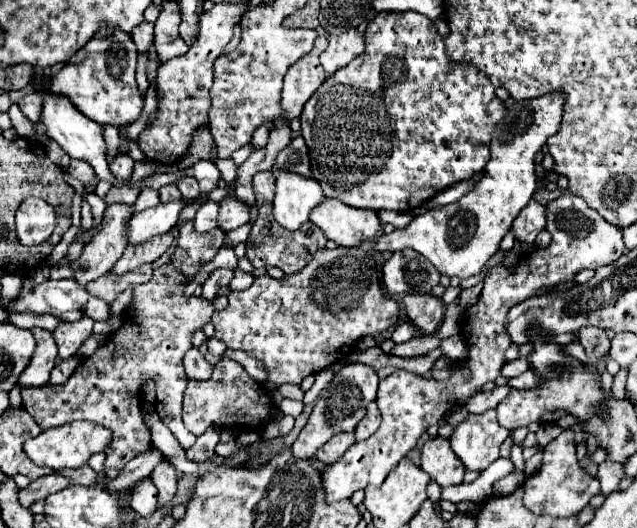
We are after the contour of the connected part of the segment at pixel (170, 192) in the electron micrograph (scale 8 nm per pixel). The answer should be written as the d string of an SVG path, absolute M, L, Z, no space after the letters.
M165 185L165 187L159 189L159 199L161 199L161 203L179 201L181 199L181 191L177 189L177 185Z

